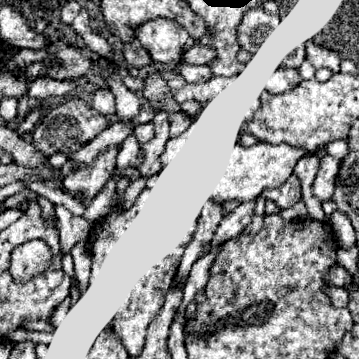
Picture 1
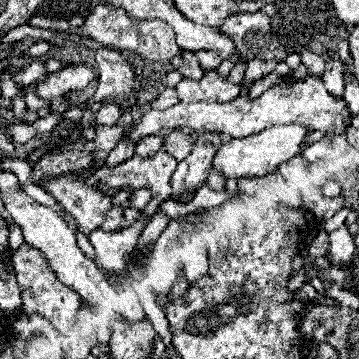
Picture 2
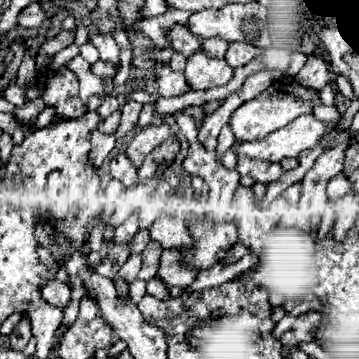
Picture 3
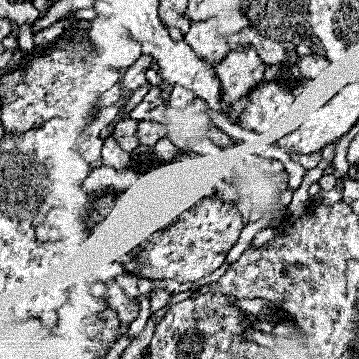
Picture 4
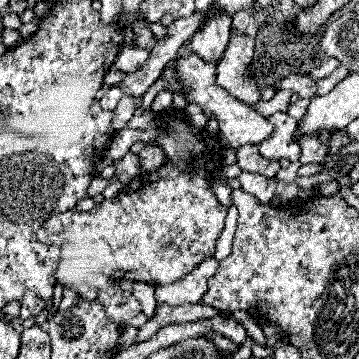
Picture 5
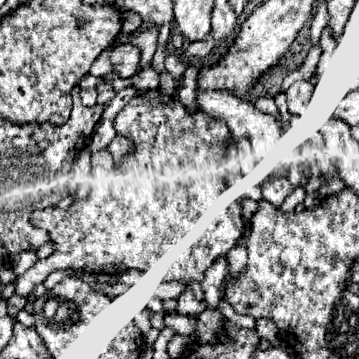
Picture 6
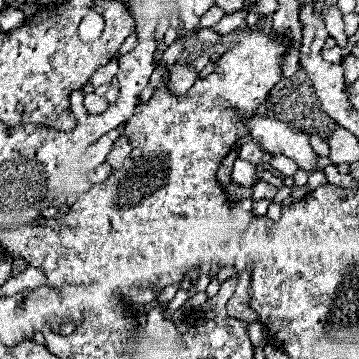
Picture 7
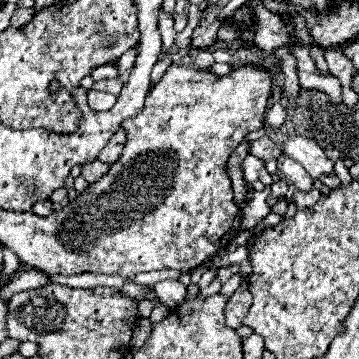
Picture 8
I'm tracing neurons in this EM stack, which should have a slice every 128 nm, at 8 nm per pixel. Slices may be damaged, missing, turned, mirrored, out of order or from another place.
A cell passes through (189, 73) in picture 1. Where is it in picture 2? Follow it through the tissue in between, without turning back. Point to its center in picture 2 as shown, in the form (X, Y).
(191, 70)

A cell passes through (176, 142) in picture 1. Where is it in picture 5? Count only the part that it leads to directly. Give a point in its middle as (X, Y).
(329, 114)

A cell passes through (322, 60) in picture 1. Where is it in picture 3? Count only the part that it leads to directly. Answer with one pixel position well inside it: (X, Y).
(316, 74)

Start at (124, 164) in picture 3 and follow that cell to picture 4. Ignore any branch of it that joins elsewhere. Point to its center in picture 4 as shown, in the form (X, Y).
(111, 154)

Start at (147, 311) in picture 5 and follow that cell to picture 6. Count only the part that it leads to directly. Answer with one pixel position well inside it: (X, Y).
(185, 325)

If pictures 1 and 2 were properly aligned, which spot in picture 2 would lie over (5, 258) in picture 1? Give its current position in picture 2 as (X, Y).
(14, 272)

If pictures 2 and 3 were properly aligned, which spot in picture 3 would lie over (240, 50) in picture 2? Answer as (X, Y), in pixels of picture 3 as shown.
(239, 46)

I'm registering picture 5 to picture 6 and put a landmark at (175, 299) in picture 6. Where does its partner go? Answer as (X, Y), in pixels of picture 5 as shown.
(162, 294)

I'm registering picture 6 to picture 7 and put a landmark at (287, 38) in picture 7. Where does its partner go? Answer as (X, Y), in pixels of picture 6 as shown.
(276, 29)

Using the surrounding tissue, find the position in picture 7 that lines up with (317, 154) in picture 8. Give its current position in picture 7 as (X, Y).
(311, 155)

